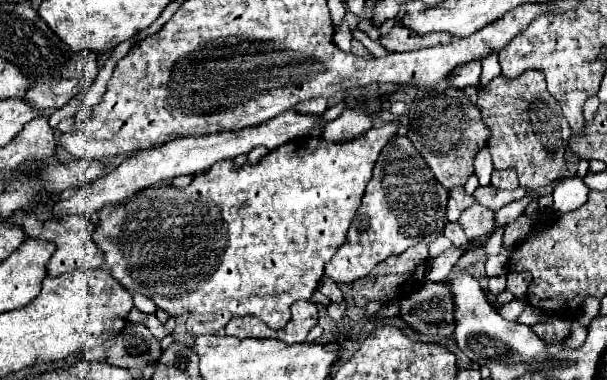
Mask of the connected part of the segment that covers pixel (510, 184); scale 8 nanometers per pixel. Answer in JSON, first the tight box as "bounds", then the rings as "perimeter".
{"bounds":[491,170,519,190],"perimeter":[[[495,170],[491,174],[491,184],[499,190],[515,190],[519,186],[517,182],[517,172],[515,170]]]}

